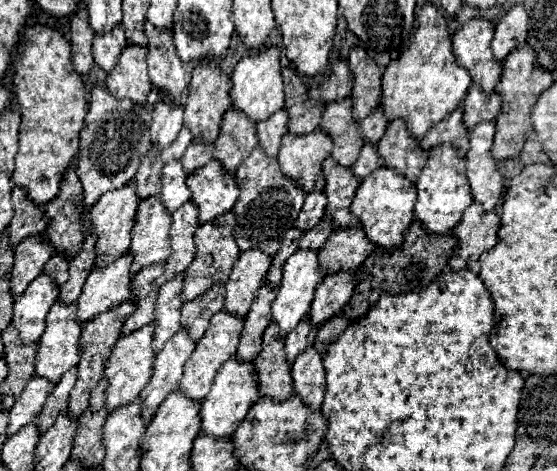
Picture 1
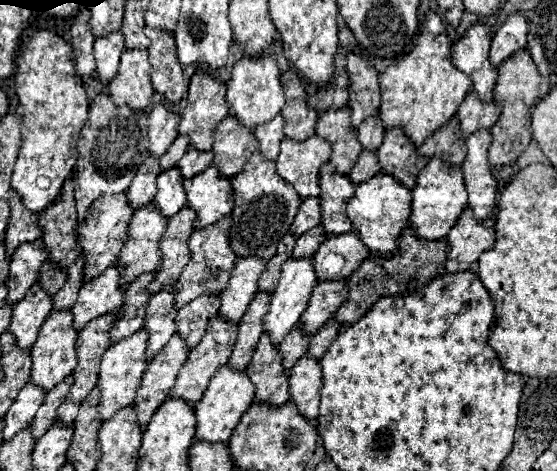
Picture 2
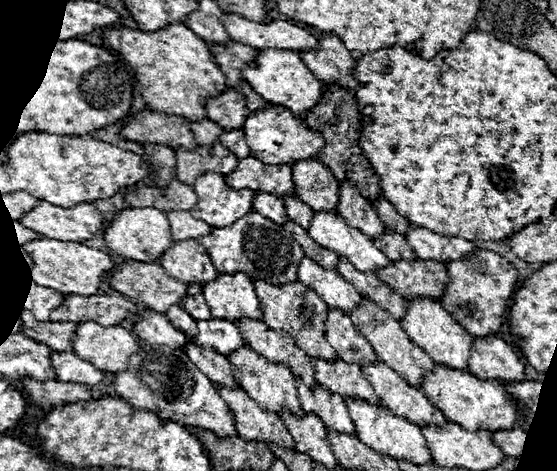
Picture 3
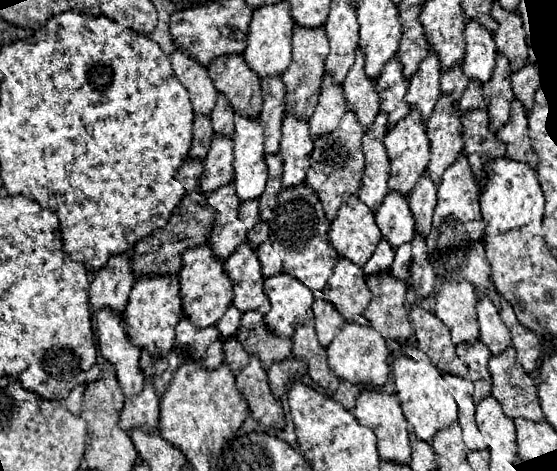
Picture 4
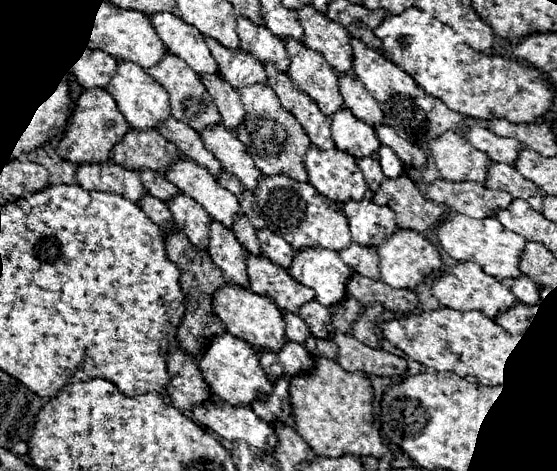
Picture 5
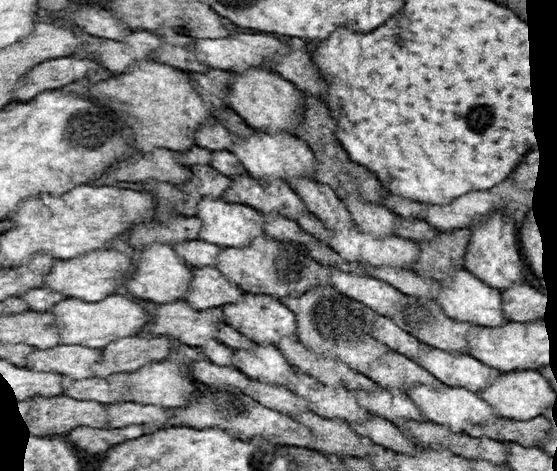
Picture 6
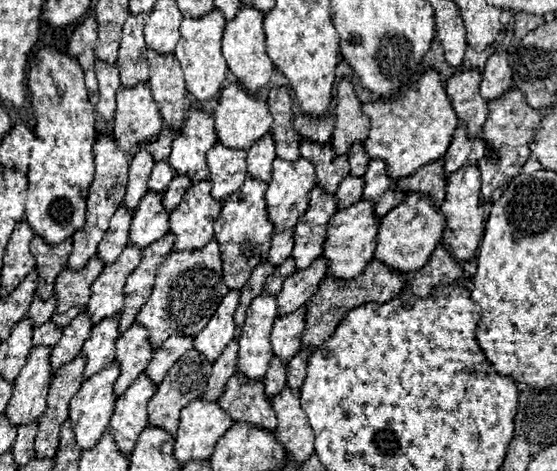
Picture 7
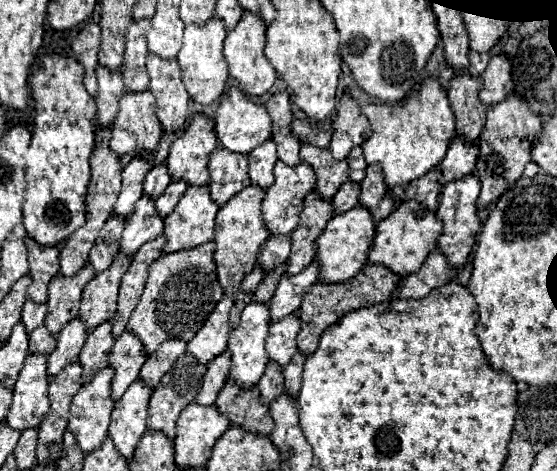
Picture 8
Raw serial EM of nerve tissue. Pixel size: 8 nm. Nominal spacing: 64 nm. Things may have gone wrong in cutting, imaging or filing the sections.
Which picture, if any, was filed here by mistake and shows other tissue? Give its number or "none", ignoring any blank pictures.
none

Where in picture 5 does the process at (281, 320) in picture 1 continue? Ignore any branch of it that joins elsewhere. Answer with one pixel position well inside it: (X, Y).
(193, 180)

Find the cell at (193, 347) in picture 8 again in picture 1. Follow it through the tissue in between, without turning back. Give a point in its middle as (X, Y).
(248, 275)

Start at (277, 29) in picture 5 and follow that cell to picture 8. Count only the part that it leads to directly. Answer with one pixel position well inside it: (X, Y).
(70, 342)

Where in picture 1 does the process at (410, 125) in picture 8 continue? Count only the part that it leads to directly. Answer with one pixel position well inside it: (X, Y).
(424, 84)

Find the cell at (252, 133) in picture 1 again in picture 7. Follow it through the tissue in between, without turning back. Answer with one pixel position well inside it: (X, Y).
(229, 169)

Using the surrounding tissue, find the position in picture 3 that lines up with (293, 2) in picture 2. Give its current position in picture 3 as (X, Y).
(55, 179)

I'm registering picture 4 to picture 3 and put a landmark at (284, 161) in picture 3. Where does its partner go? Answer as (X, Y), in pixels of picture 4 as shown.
(220, 275)

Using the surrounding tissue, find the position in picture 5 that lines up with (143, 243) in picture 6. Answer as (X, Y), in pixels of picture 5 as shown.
(402, 290)

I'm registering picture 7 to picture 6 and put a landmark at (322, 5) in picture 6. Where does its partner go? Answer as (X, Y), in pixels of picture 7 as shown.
(507, 296)

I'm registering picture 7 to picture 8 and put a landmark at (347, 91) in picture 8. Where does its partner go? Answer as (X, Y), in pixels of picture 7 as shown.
(345, 90)

